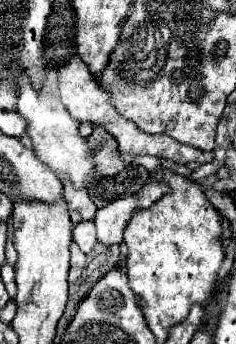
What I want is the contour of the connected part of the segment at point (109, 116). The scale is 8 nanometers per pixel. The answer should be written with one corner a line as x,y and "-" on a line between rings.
72,57
64,67
58,71
58,83
60,83
60,99
70,111
70,115
78,121
90,121
94,125
104,127
116,141
120,153
128,155
152,155
152,157
162,157
162,159
172,159
174,163
208,163
214,159
214,151
198,151
190,145
184,145
180,141
174,141
170,135
146,135
142,133
132,121
124,119
114,105
108,101
108,93
104,93
98,83
94,81
94,75
88,71
86,63
80,61
80,57

